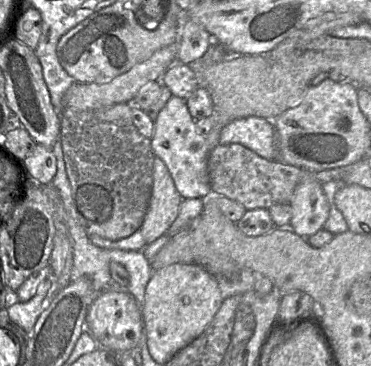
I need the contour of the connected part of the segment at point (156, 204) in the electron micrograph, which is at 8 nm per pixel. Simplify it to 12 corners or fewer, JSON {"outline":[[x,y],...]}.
{"outline":[[155,156],[152,193],[139,229],[147,245],[166,234],[182,197]]}

